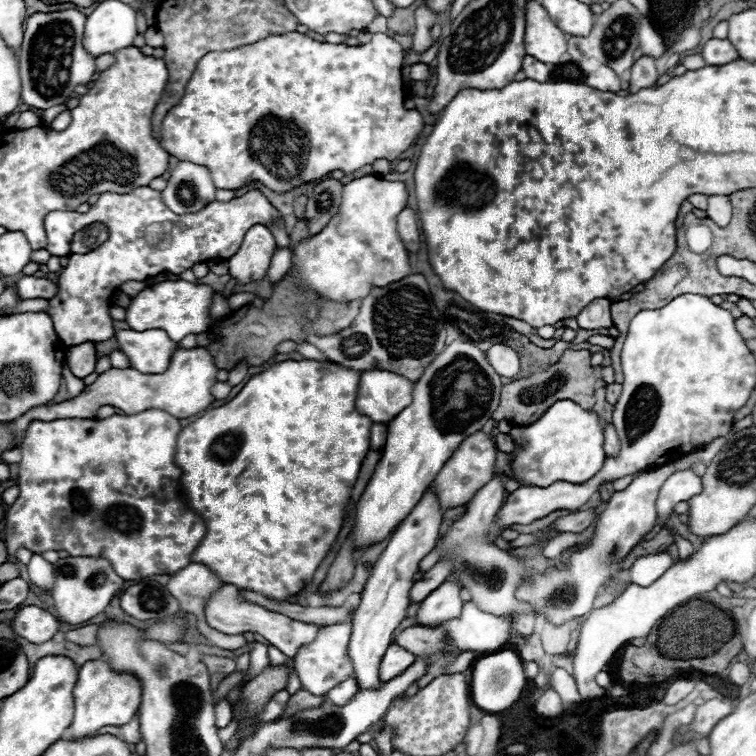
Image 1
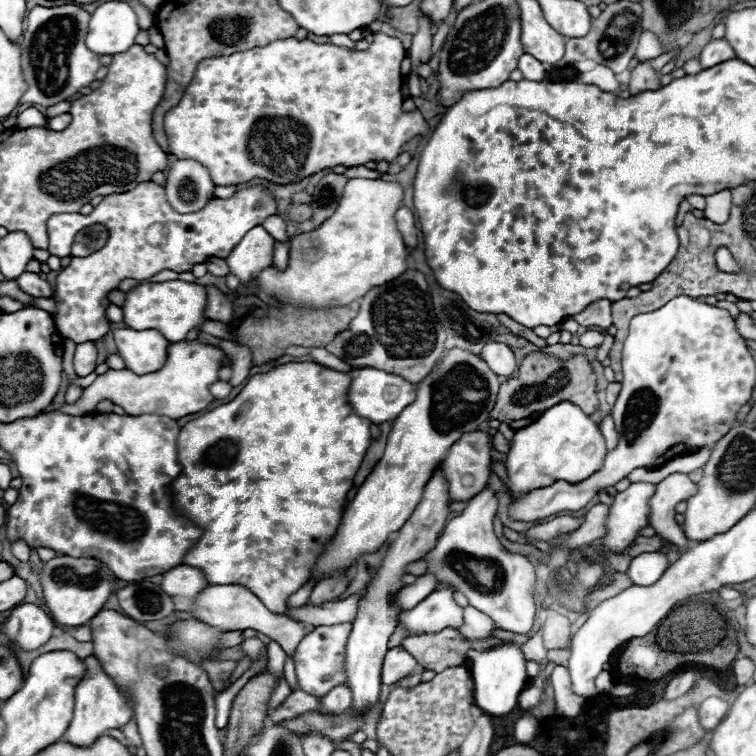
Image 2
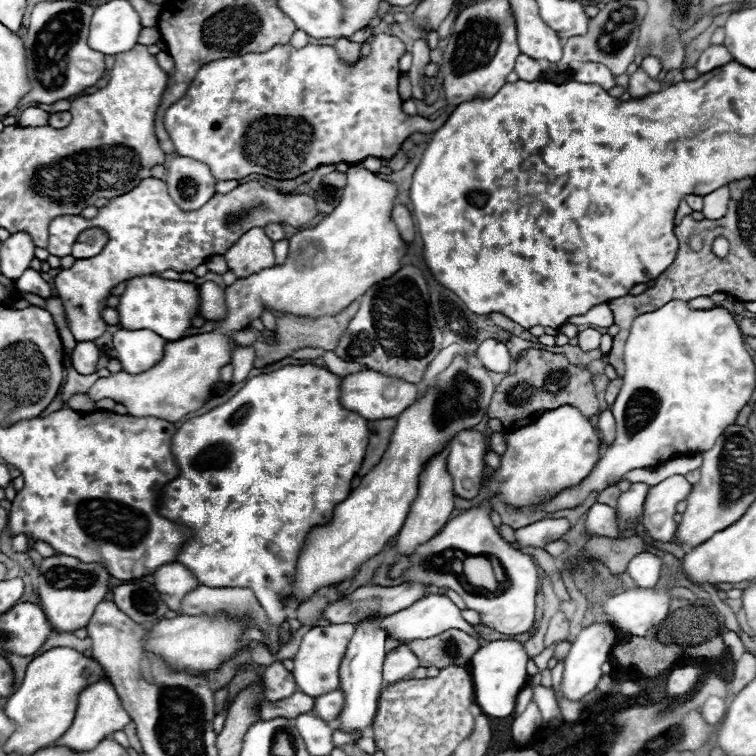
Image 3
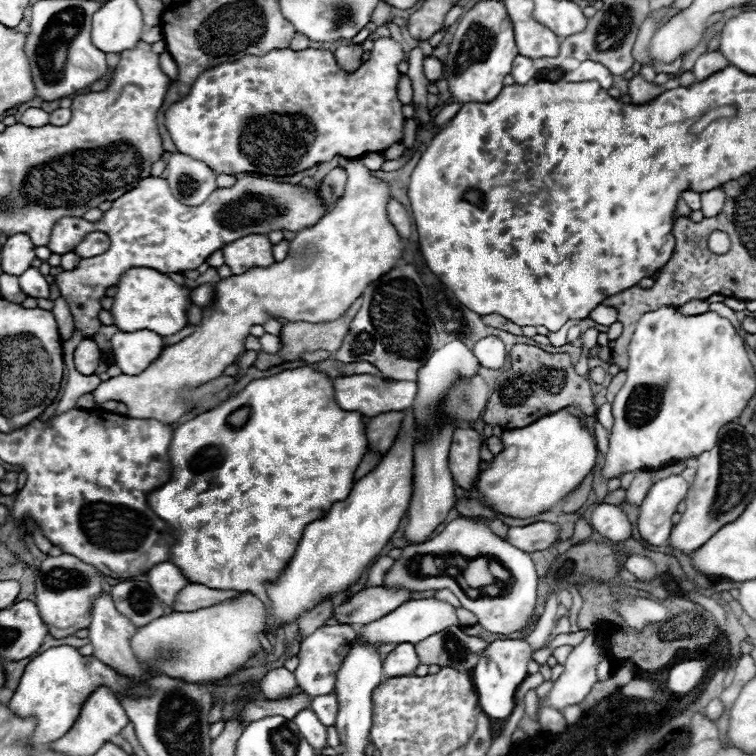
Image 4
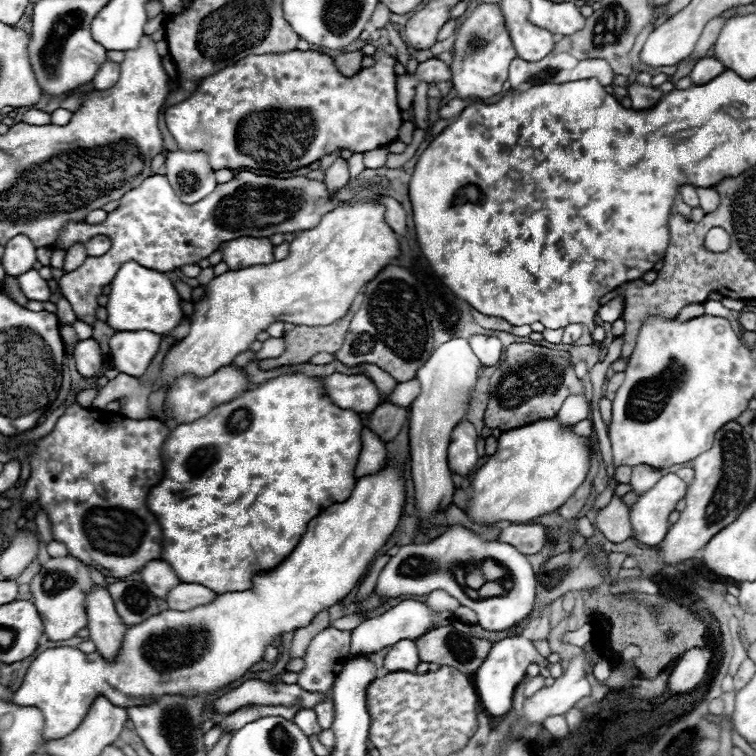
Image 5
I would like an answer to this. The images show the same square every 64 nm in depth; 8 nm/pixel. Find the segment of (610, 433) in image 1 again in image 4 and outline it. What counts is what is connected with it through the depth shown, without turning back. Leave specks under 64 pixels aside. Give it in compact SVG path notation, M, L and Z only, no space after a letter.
M608 402L598 408L596 418L598 418L598 422L606 428L606 432L610 434L610 432L612 432L612 426L614 426L614 416L612 416L612 412L610 412L610 404L608 404Z

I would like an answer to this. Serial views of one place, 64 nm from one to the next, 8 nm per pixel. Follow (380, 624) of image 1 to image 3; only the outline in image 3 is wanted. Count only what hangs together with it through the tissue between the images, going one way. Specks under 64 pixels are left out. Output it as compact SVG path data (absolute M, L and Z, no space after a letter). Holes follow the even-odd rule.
M444 448L440 454L436 454L424 468L424 472L420 474L420 488L418 488L418 498L414 500L410 514L402 526L402 530L398 532L396 538L396 554L398 556L410 556L414 554L414 550L422 544L426 544L430 538L434 538L434 534L438 534L438 530L450 520L450 514L454 510L454 492L452 492L452 478L446 470L446 456L448 456L448 448ZM376 616L376 618L366 618L362 622L356 624L354 636L348 642L348 650L346 656L342 660L340 666L340 688L346 694L346 704L340 712L340 730L346 732L356 732L362 730L366 724L372 722L376 708L378 708L378 698L380 698L380 690L382 690L382 662L386 656L384 644L386 644L386 630L380 626L384 616Z

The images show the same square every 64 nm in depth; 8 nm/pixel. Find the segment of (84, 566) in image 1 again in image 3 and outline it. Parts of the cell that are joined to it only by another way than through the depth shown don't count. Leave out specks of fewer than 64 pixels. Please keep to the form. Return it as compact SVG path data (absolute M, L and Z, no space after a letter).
M52 556L40 562L38 576L38 596L40 608L50 620L56 632L74 632L78 628L86 628L92 618L98 602L102 602L110 590L110 574L98 566L96 562L86 564L72 556Z

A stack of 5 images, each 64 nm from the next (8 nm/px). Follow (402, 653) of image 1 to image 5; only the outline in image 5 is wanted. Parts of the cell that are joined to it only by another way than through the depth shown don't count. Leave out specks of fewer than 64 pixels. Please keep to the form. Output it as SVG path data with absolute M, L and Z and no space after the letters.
M400 640L396 642L390 652L384 658L384 672L416 672L416 666L420 664L416 644L412 640Z

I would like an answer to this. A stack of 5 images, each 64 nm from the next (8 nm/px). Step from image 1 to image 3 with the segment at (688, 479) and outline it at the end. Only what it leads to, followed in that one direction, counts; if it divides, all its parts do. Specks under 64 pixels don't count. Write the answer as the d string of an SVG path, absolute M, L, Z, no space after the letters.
M674 474L660 484L652 486L644 502L642 526L656 542L676 542L678 524L674 522L676 504L686 500L692 490L692 484L682 476Z

